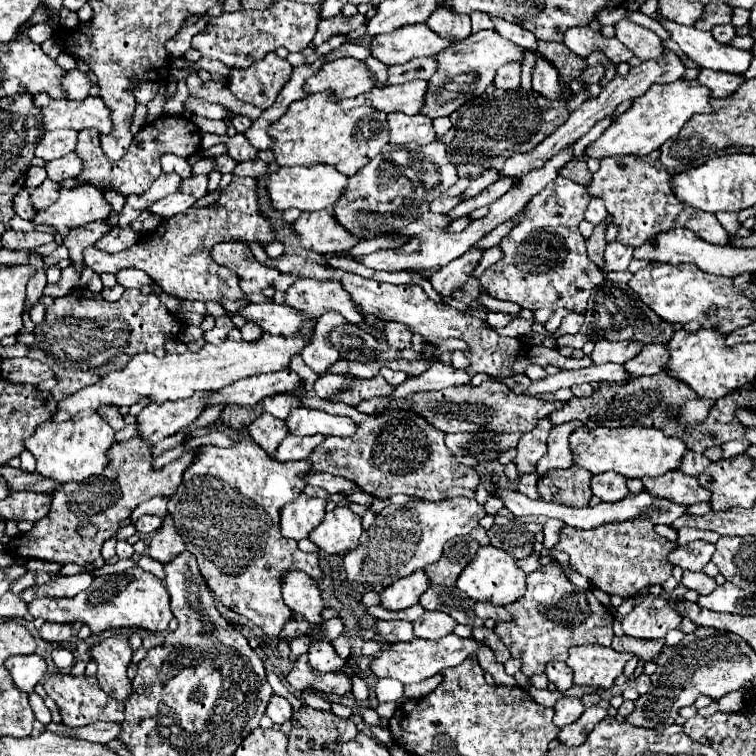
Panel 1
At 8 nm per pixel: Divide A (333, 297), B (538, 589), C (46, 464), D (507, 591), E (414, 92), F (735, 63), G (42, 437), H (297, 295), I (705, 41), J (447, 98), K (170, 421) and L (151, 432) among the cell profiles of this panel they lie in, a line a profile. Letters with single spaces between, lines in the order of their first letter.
A H
B
C G
D
E
F I
J
K L

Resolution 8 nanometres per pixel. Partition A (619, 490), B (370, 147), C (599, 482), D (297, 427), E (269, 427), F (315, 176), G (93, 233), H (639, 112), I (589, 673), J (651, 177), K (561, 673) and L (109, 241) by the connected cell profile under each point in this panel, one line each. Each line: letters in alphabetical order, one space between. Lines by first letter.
A C
B
D
E
F
G
H
I
J
K
L

